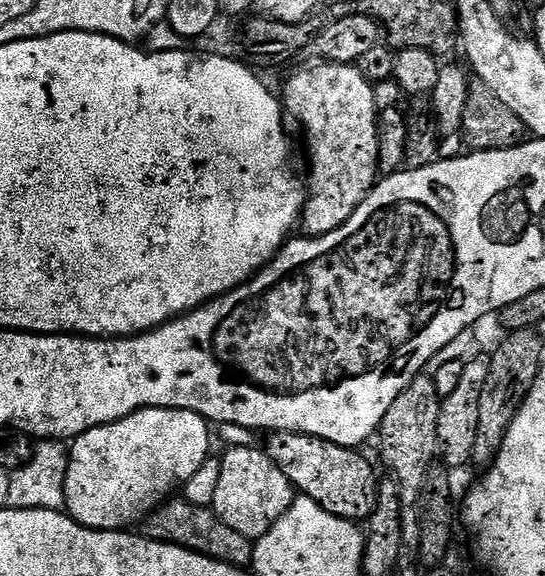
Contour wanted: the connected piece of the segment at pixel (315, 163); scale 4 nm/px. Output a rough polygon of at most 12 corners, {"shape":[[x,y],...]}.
{"shape":[[312,63],[283,105],[309,148],[300,228],[347,223],[379,180],[373,85]]}

